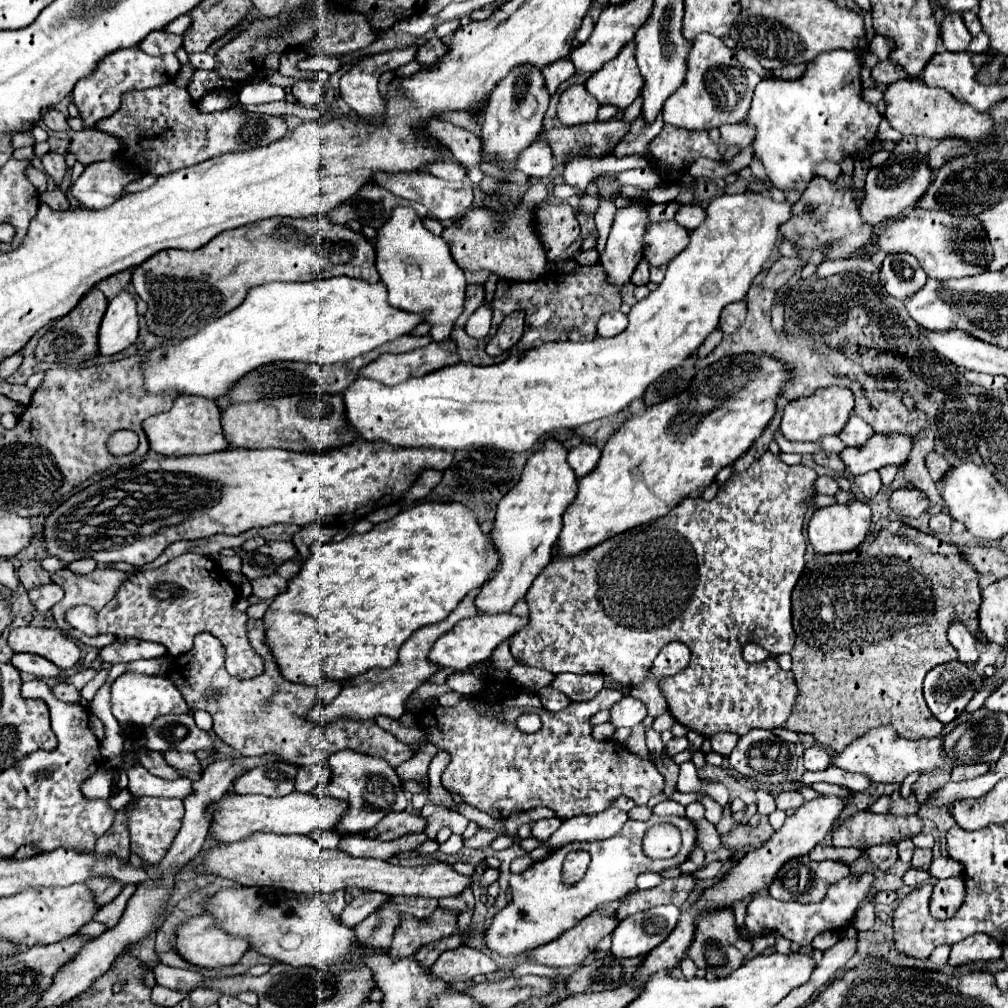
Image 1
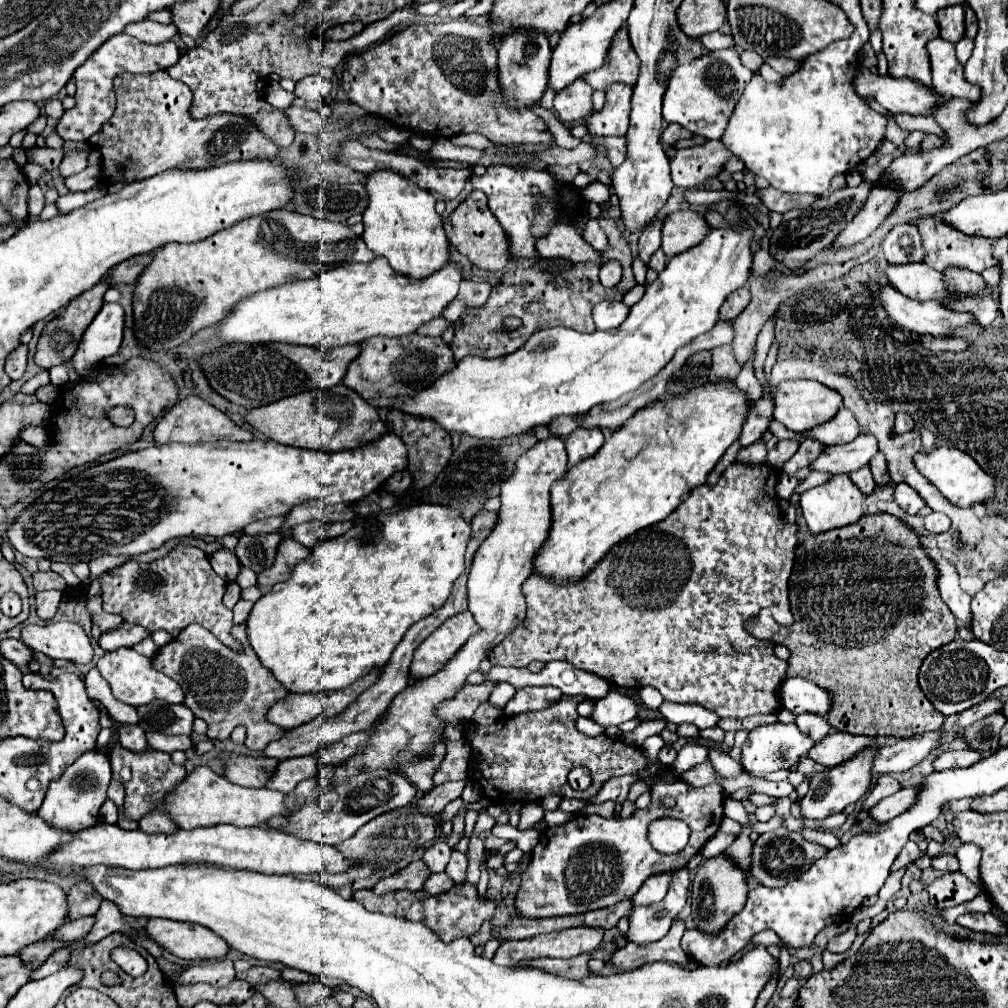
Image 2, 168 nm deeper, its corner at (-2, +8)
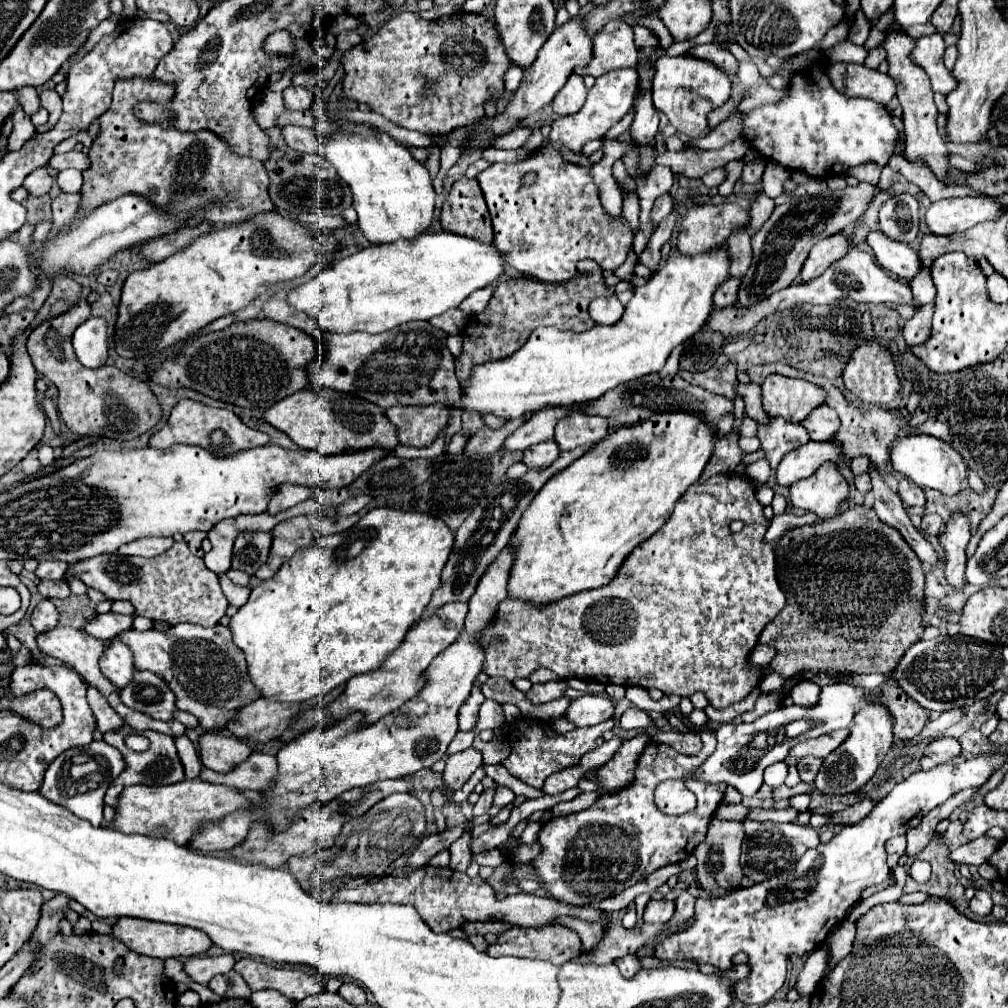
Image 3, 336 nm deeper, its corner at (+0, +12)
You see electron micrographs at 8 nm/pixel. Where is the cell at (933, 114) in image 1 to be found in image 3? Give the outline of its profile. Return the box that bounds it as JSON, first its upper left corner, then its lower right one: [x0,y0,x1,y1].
[826,64,896,106]

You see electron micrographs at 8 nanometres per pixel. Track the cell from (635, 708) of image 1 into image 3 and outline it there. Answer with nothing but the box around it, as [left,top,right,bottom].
[564,694,614,728]

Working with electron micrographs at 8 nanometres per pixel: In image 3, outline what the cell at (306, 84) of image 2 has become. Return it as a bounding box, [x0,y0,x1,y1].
[284,86,312,110]

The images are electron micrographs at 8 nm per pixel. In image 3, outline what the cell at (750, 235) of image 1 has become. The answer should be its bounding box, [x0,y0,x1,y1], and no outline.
[456,244,730,420]

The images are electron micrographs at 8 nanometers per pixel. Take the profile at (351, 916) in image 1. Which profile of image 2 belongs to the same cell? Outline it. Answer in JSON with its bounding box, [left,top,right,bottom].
[372,862,430,896]

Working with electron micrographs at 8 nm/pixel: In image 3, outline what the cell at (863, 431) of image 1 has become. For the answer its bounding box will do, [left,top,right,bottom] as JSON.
[802,404,840,442]

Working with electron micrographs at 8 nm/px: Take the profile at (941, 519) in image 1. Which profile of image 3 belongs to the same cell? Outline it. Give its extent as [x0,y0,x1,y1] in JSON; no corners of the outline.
[920,514,944,536]

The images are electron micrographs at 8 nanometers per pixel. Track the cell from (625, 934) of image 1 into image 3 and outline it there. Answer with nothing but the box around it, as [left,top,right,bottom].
[644,900,674,924]

